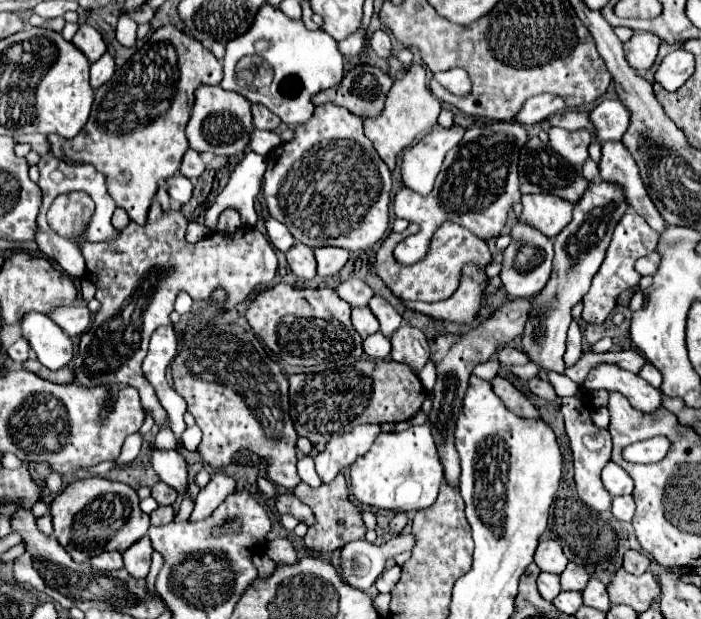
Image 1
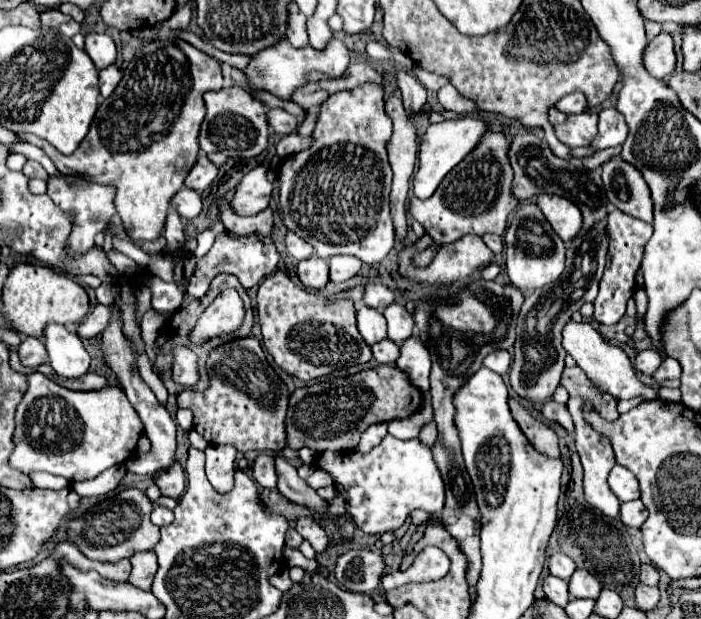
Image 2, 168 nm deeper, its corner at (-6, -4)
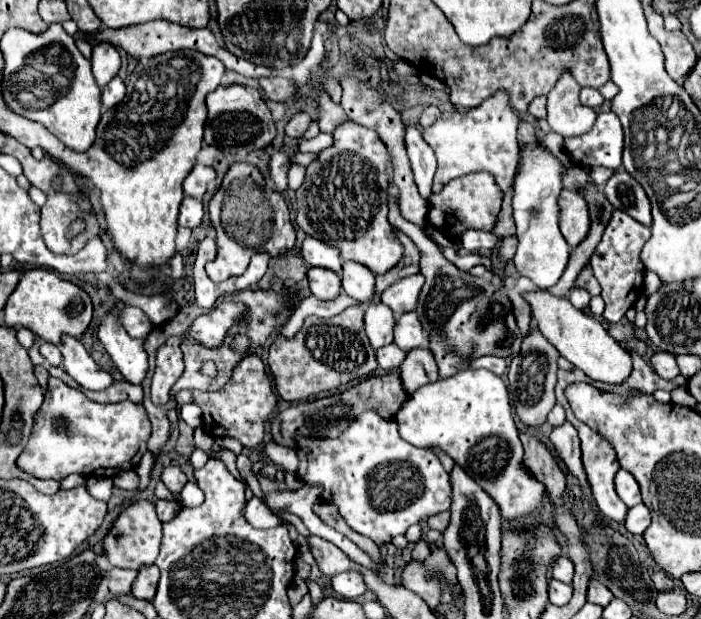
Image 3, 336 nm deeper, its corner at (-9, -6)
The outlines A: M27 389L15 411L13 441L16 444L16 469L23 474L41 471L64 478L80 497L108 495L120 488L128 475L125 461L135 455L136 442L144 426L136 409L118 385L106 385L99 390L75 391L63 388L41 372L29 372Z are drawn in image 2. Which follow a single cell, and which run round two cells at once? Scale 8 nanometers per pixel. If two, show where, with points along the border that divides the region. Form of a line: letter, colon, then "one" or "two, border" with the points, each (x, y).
A: two, border (124, 463), (112, 465), (90, 479), (70, 484)

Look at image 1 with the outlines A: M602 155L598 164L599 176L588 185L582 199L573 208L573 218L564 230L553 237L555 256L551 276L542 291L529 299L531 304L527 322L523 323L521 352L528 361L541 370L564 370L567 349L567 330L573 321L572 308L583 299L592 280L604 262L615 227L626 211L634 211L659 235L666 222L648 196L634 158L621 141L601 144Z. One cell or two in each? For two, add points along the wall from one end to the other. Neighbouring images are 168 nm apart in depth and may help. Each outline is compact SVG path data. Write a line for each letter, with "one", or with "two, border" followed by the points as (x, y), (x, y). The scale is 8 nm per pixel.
A: two, border (597, 179), (616, 184), (622, 192), (626, 205), (630, 209)

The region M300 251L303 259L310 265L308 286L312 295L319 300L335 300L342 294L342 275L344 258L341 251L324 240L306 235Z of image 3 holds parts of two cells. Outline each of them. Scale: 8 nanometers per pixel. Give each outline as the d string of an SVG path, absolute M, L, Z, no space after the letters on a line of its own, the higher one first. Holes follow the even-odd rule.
M306 235L300 251L303 259L310 267L327 268L338 275L342 275L344 258L341 251L327 244L324 240Z
M310 267L308 286L312 295L319 300L335 300L342 294L342 278L327 268Z

